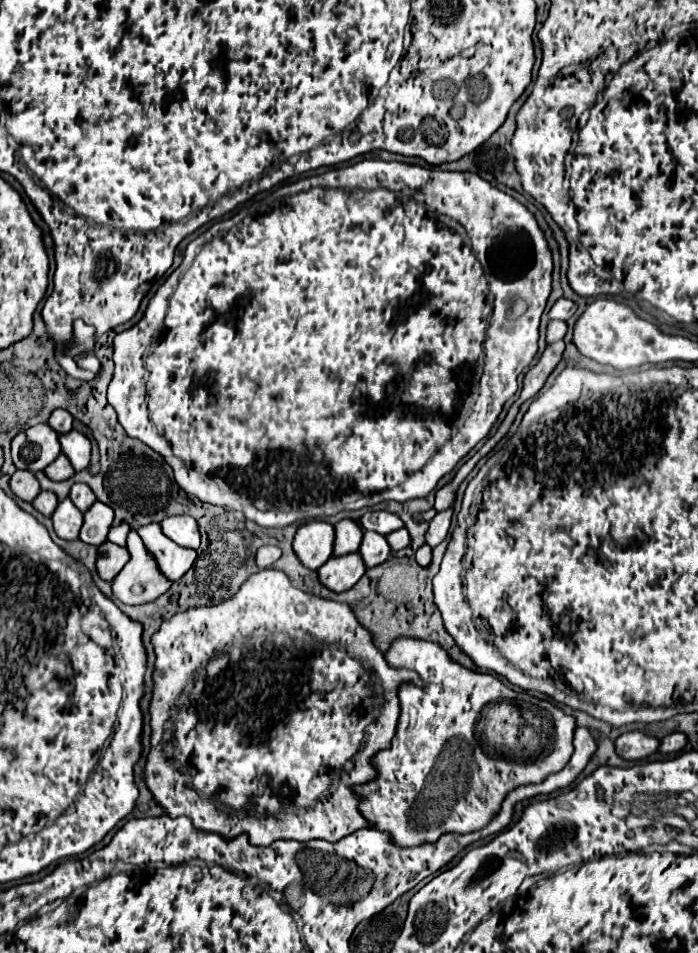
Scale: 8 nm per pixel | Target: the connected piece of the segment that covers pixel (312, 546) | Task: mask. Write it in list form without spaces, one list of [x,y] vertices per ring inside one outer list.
[[[310,521],[298,527],[294,551],[308,569],[322,567],[332,557],[334,527],[326,521]]]

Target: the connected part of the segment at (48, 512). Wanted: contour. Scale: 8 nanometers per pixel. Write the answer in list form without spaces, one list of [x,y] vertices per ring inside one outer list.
[[[40,491],[40,495],[32,501],[32,505],[34,505],[34,509],[36,509],[38,513],[42,513],[44,517],[52,517],[52,513],[56,511],[58,499],[56,499],[56,495],[50,493],[50,491]]]

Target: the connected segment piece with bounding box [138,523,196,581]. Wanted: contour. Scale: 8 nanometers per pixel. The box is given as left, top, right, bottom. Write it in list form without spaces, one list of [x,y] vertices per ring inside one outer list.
[[[160,523],[140,527],[138,535],[142,537],[148,553],[152,555],[158,571],[170,581],[178,581],[196,561],[196,551],[188,551],[188,549],[172,543],[160,531]]]

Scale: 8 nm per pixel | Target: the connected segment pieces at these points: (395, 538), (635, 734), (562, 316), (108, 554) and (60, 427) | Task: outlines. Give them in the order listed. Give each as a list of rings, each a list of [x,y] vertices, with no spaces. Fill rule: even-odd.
[[[402,527],[400,531],[394,531],[392,535],[386,535],[392,551],[400,551],[400,549],[406,549],[410,545],[410,533],[406,527]]]
[[[628,731],[628,733],[622,733],[616,741],[616,753],[622,757],[622,759],[628,759],[628,761],[638,761],[638,759],[646,759],[650,755],[654,755],[660,747],[658,739],[650,737],[650,735],[644,735],[642,731]]]
[[[560,297],[560,299],[554,303],[554,307],[550,309],[548,317],[550,317],[550,319],[568,321],[568,319],[574,315],[574,311],[576,311],[576,303],[572,303],[570,299],[564,299],[564,297]]]
[[[110,541],[102,543],[98,547],[98,559],[96,559],[96,571],[100,575],[100,579],[104,581],[112,581],[120,571],[122,567],[126,565],[126,559],[128,559],[128,549],[126,547],[120,547],[120,545],[114,545]]]
[[[56,409],[56,411],[52,411],[52,415],[48,419],[48,425],[58,435],[64,435],[64,433],[68,433],[72,429],[72,415],[66,409]]]

